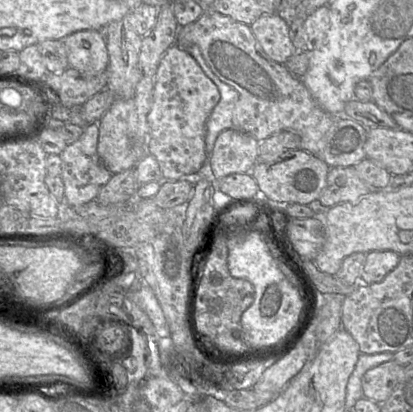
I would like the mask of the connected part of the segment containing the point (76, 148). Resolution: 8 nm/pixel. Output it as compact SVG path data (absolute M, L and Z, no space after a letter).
M91 123L84 127L81 137L69 144L60 154L62 160L61 178L64 183L64 203L67 205L82 206L95 201L100 189L108 183L112 173L105 167L97 153L99 136L98 123Z

